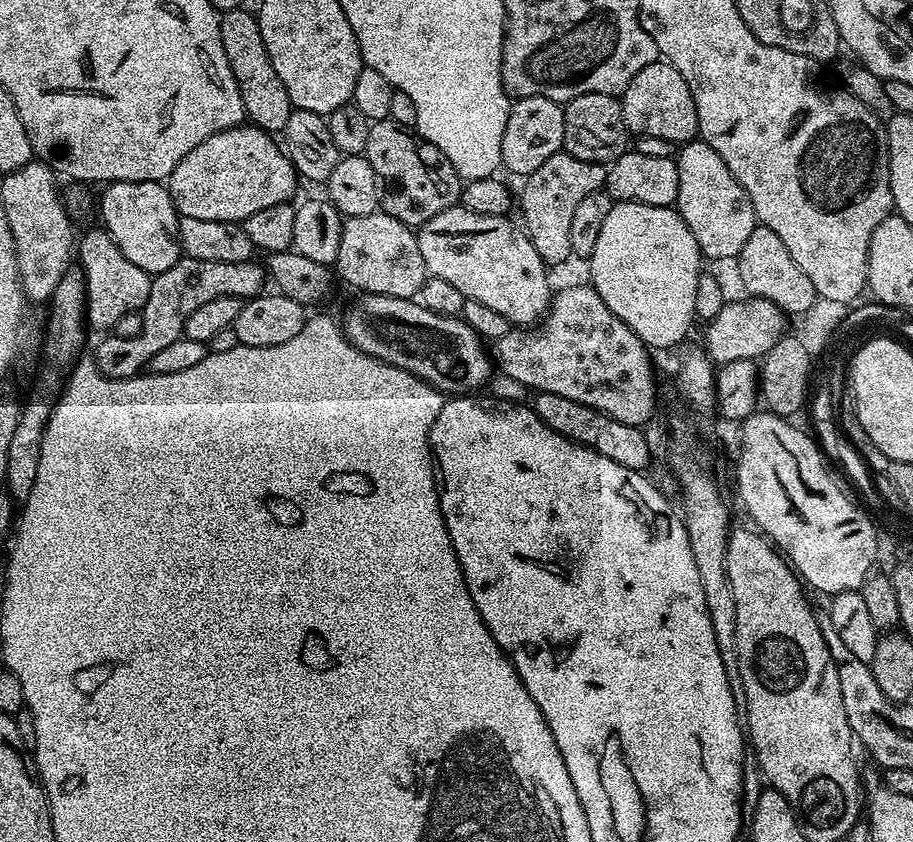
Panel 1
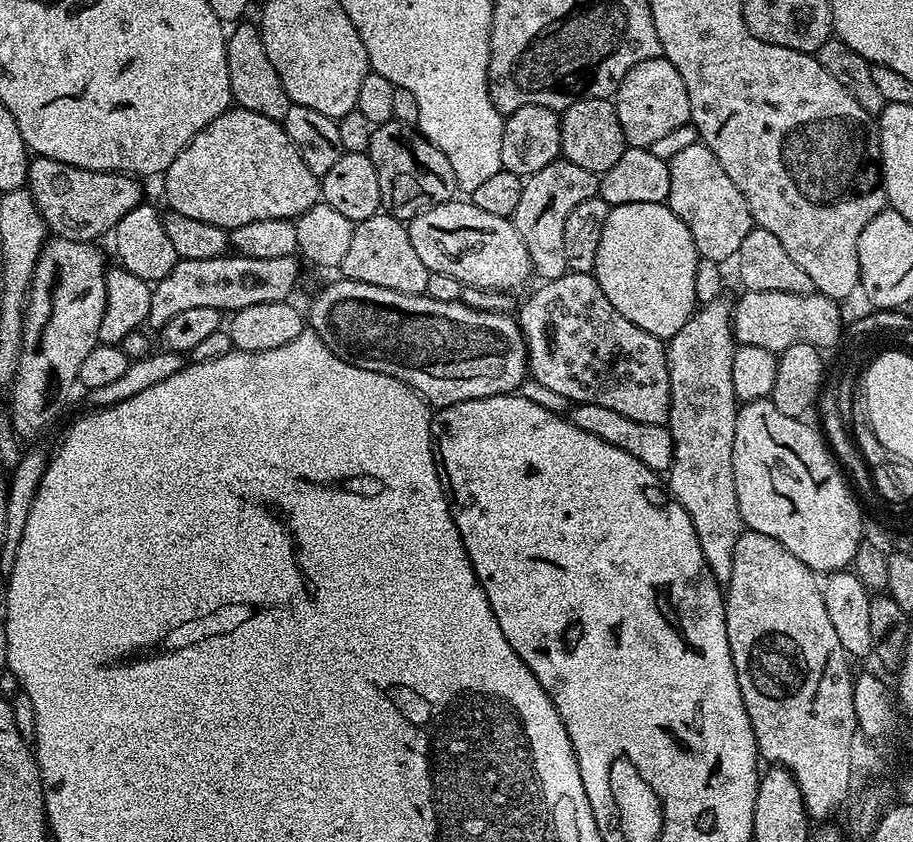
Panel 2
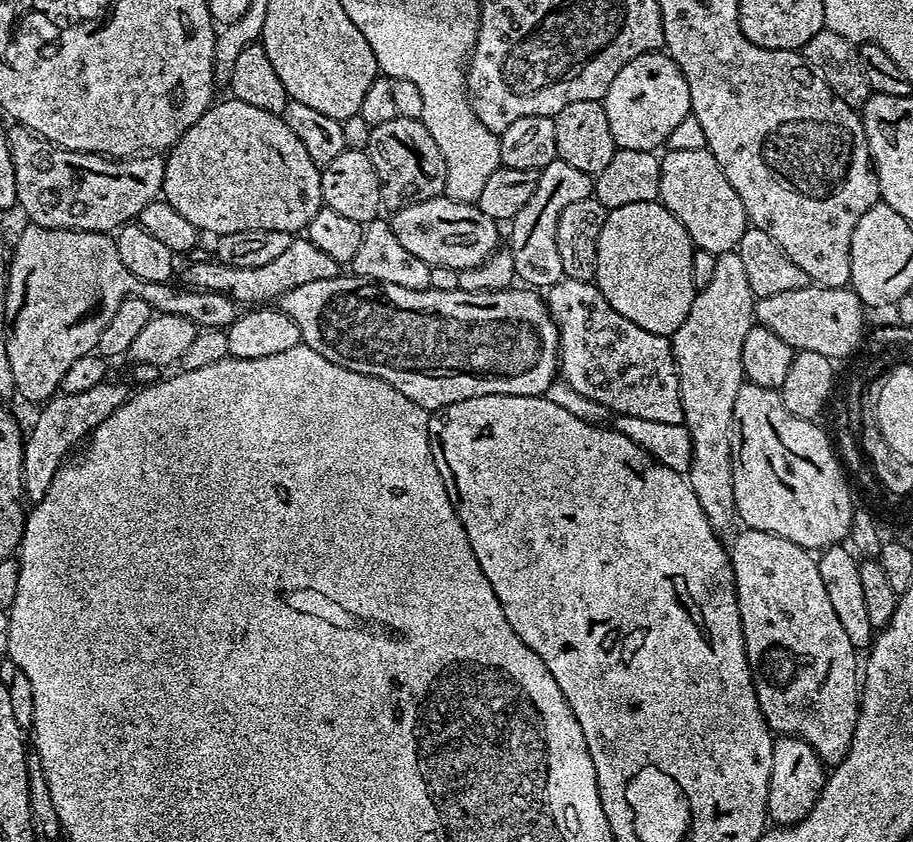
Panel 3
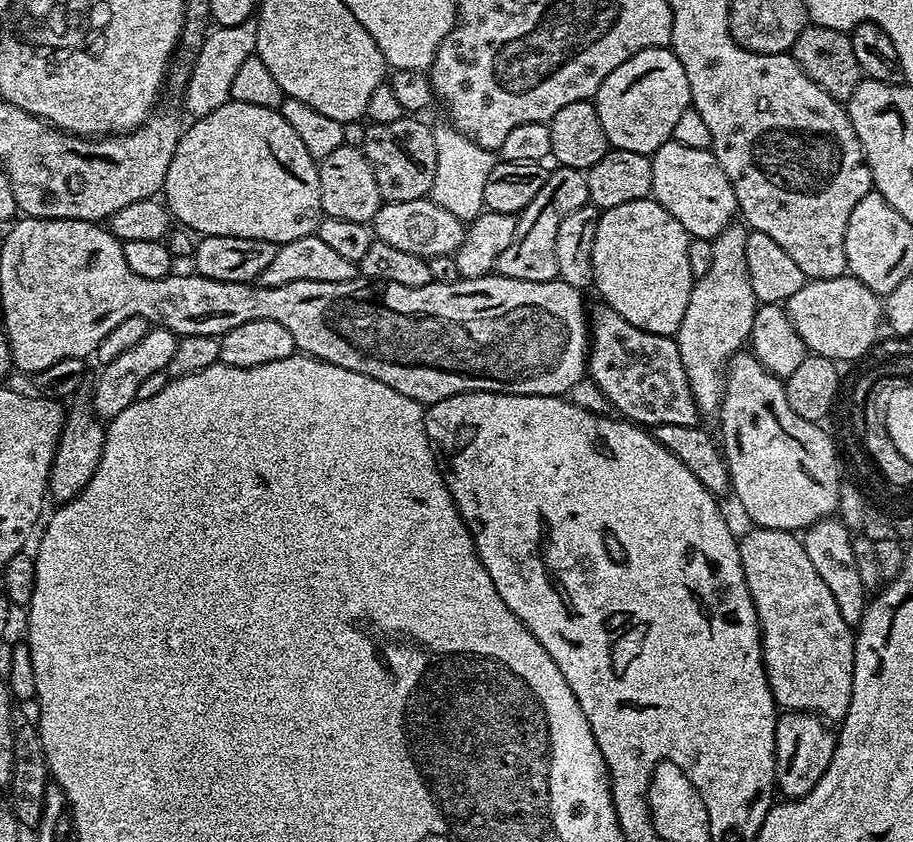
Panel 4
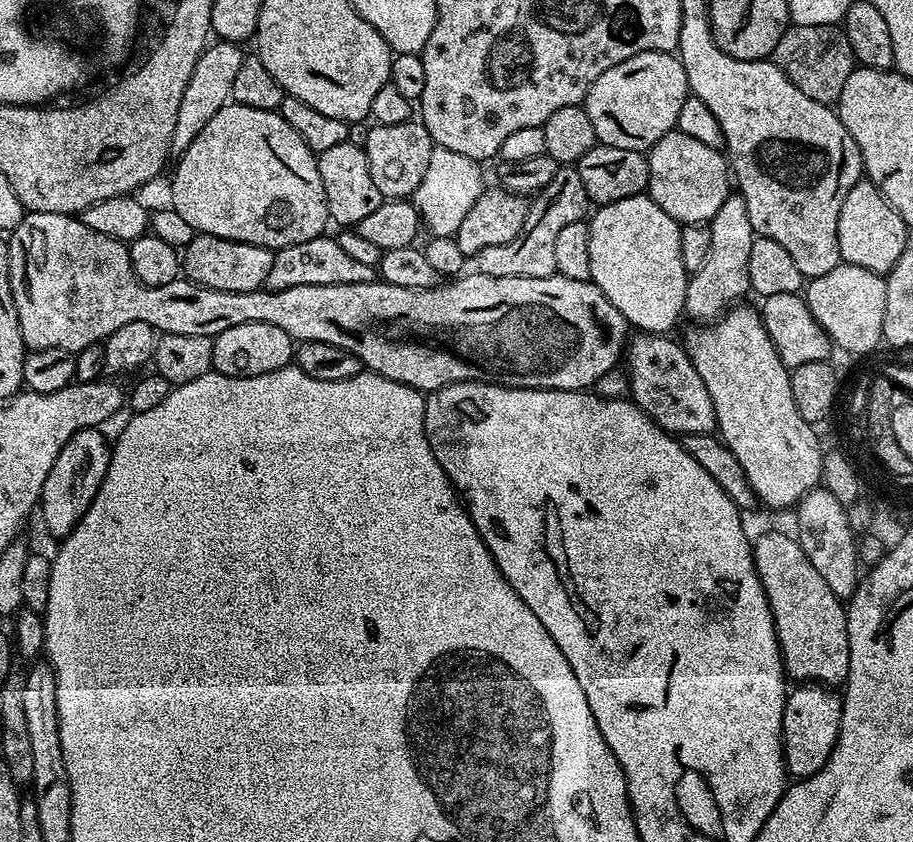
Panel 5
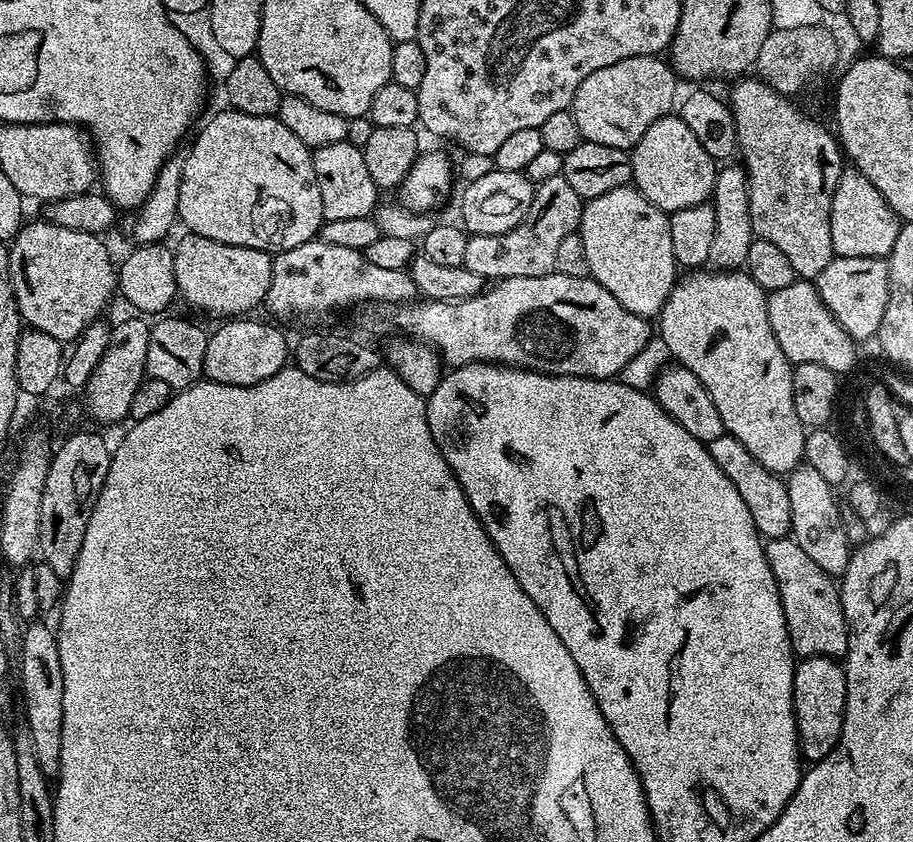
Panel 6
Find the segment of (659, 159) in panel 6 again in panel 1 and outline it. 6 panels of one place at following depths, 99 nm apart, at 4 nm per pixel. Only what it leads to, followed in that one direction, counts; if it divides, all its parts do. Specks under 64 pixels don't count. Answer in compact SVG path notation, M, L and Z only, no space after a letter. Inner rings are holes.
M702 139L689 140L676 152L674 159L678 166L678 198L675 202L675 209L679 212L681 218L690 226L690 234L694 234L694 242L698 242L701 257L712 260L731 261L742 250L746 238L758 227L756 211L738 178L730 174L730 169L718 154Z

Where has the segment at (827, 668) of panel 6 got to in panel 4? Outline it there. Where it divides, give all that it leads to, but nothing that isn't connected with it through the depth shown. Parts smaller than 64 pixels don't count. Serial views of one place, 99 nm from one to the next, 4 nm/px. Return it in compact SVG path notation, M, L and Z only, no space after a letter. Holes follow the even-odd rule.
M781 711L776 718L776 786L779 795L795 798L810 794L818 786L818 778L826 774L830 758L834 758L837 733L828 728L814 712Z

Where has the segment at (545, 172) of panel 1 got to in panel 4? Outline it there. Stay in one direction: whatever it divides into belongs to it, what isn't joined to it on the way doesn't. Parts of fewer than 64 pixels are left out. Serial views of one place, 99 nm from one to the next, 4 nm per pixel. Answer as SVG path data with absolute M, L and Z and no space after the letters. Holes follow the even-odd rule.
M553 167L546 178L546 186L534 194L534 202L519 213L514 230L514 242L506 246L495 266L495 271L506 278L518 278L522 282L546 282L558 277L558 258L554 254L554 238L558 238L558 226L566 214L589 203L588 177L579 168Z

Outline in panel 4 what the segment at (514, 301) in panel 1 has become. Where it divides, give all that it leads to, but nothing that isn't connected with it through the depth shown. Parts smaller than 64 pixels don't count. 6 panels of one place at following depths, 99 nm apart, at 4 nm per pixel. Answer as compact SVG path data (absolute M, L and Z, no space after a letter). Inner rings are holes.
M431 198L414 202L381 203L370 227L375 239L386 242L386 246L394 246L394 250L406 250L406 254L425 258L451 256L463 248L466 239L465 221L450 214L450 210L442 210L442 206L438 206Z

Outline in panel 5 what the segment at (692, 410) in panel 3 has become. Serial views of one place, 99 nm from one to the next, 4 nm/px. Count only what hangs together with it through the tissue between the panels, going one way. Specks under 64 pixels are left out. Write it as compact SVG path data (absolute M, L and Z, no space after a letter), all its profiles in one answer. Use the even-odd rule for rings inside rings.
M730 194L707 227L710 230L710 255L697 272L689 275L686 286L684 311L692 322L720 320L729 308L743 301L740 299L750 292L750 246L754 233L744 199L739 194Z

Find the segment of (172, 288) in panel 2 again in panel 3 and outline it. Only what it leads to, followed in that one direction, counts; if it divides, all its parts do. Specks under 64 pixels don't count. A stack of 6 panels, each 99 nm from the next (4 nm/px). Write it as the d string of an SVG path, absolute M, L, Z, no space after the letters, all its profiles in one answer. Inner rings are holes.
M294 238L290 246L278 258L273 258L263 266L230 266L215 258L200 260L184 272L183 283L201 292L225 292L240 306L268 306L279 301L294 286L306 286L306 282L322 282L341 275L342 266L330 258L330 254L318 250L314 242L306 238Z

